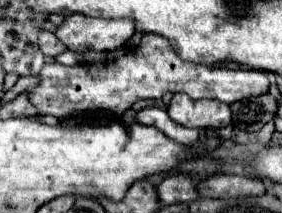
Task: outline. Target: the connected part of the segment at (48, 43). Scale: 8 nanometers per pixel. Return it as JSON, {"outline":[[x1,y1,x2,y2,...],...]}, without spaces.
{"outline":[[49,31,39,33,39,47,41,47,43,55,47,55,47,57,57,57,59,53,65,51,65,45,55,37,55,33,49,33]]}

